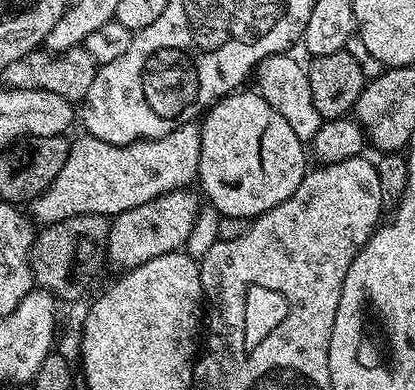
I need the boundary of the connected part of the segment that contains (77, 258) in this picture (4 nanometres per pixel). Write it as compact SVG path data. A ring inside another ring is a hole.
M95 213L76 215L75 218L45 226L35 236L34 245L30 249L30 270L35 286L58 299L80 300L93 287L102 268L107 268L106 244L109 230L110 221Z

